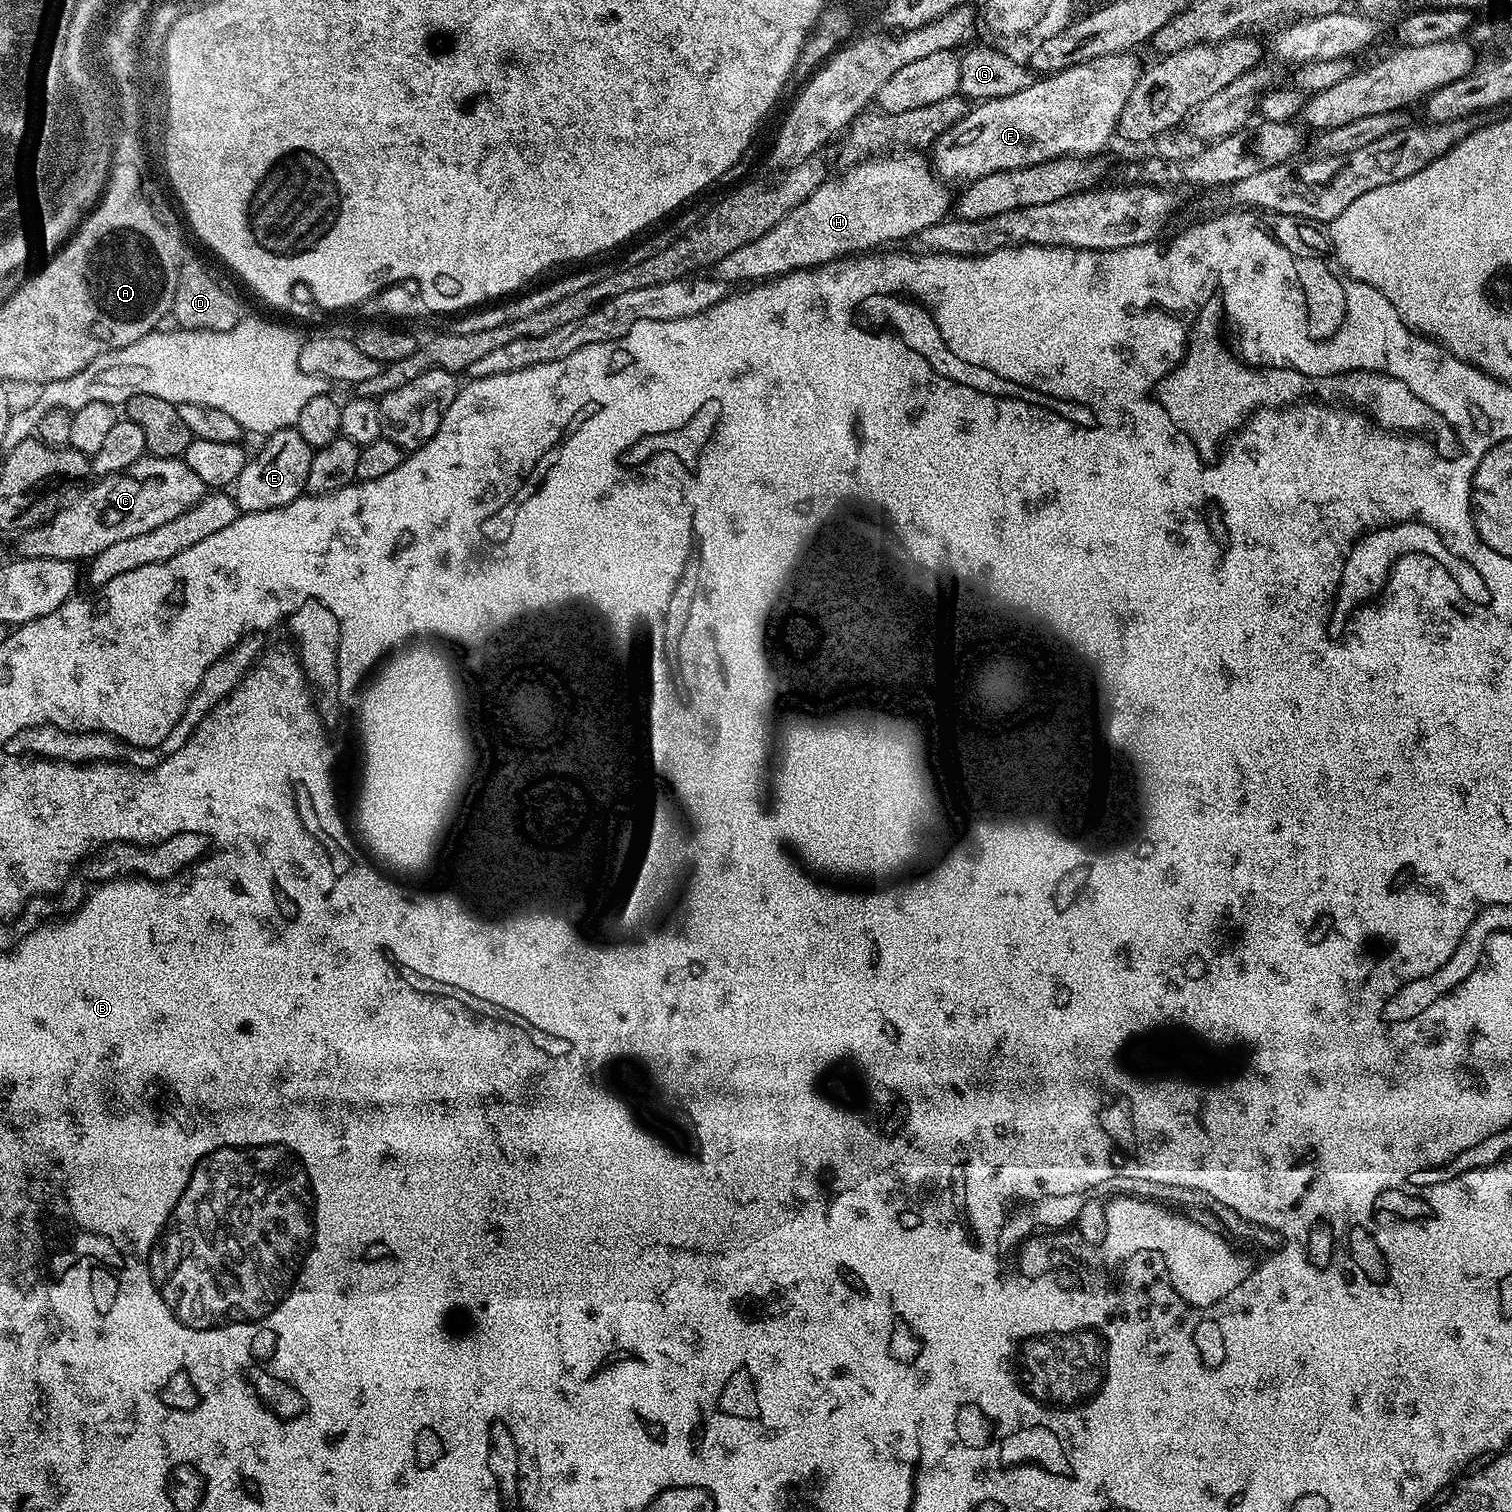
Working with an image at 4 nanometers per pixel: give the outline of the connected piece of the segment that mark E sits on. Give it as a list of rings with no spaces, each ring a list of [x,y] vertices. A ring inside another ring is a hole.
[[[296,427],[271,432],[261,444],[264,445],[257,450],[256,456],[254,452],[234,485],[234,499],[241,513],[281,508],[306,492],[306,478],[310,474],[314,449],[302,434],[298,434]]]

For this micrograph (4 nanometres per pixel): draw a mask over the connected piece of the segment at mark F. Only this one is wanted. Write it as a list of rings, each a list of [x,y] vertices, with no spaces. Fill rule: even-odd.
[[[1135,51],[1102,54],[1102,58],[1090,58],[1061,72],[1041,75],[1033,79],[1026,90],[1018,90],[1018,94],[977,103],[932,145],[930,163],[936,175],[945,182],[967,182],[998,170],[1018,170],[1063,156],[1097,157],[1112,136],[1117,135],[1120,115],[1130,99],[1130,90],[1134,90],[1140,77],[1142,63],[1136,55]]]

